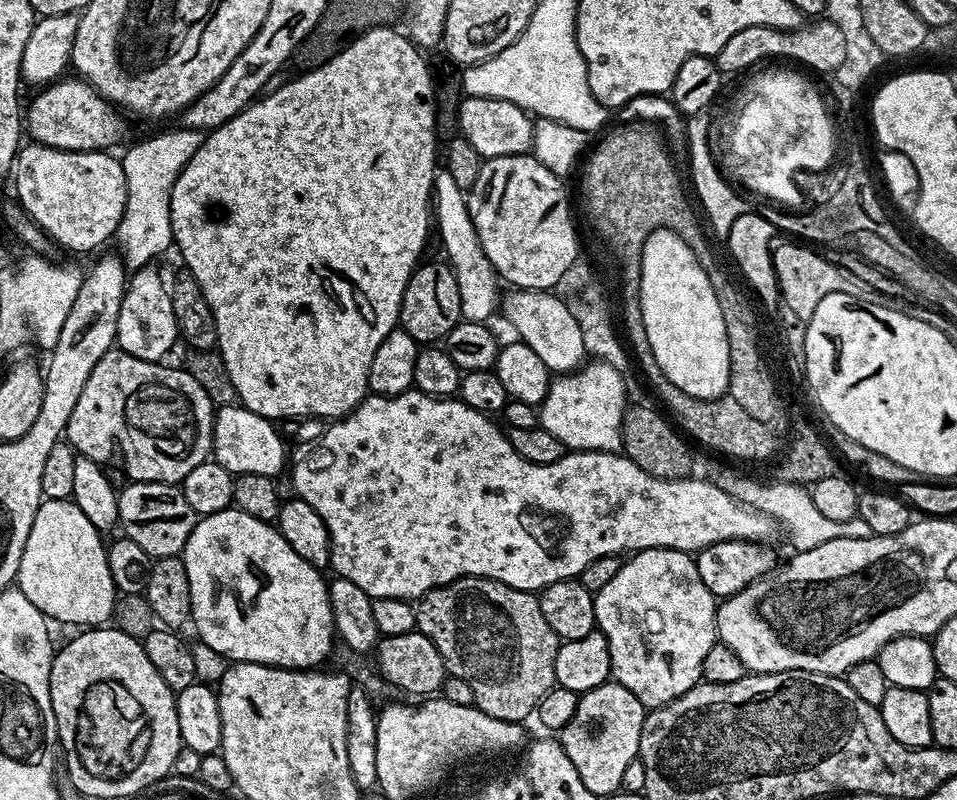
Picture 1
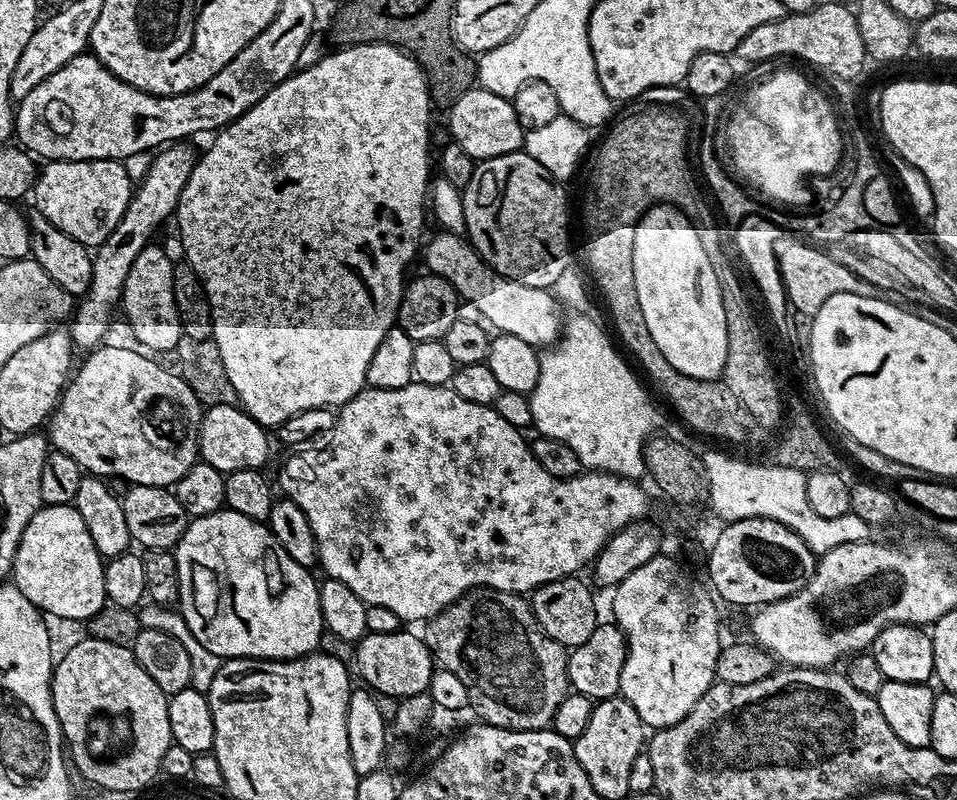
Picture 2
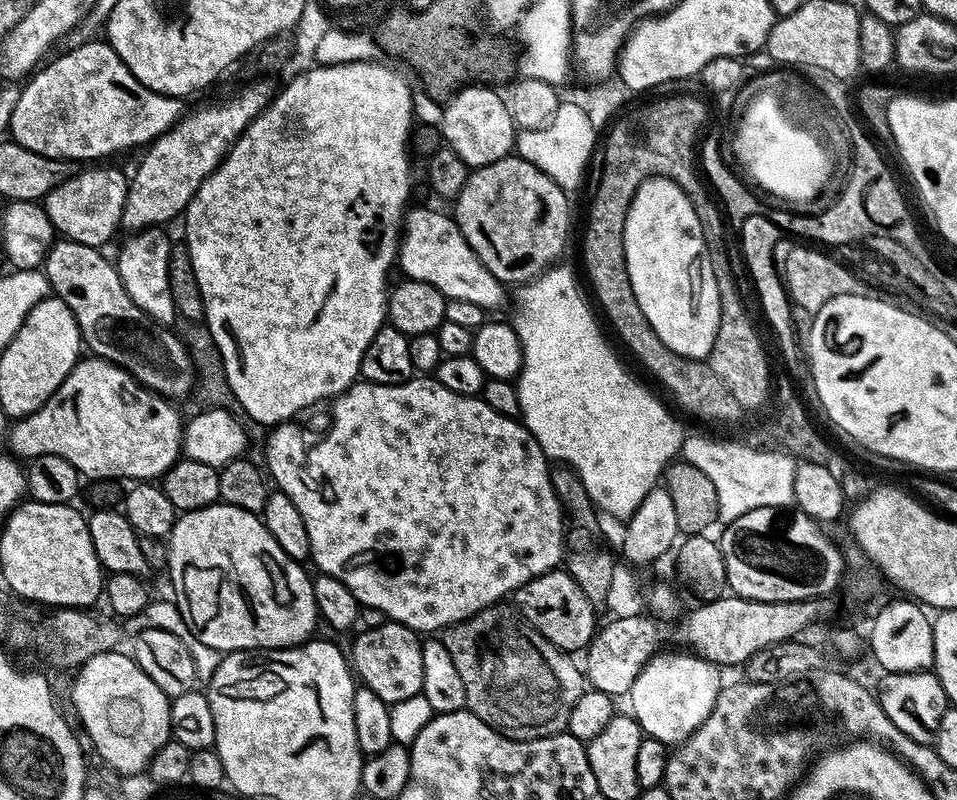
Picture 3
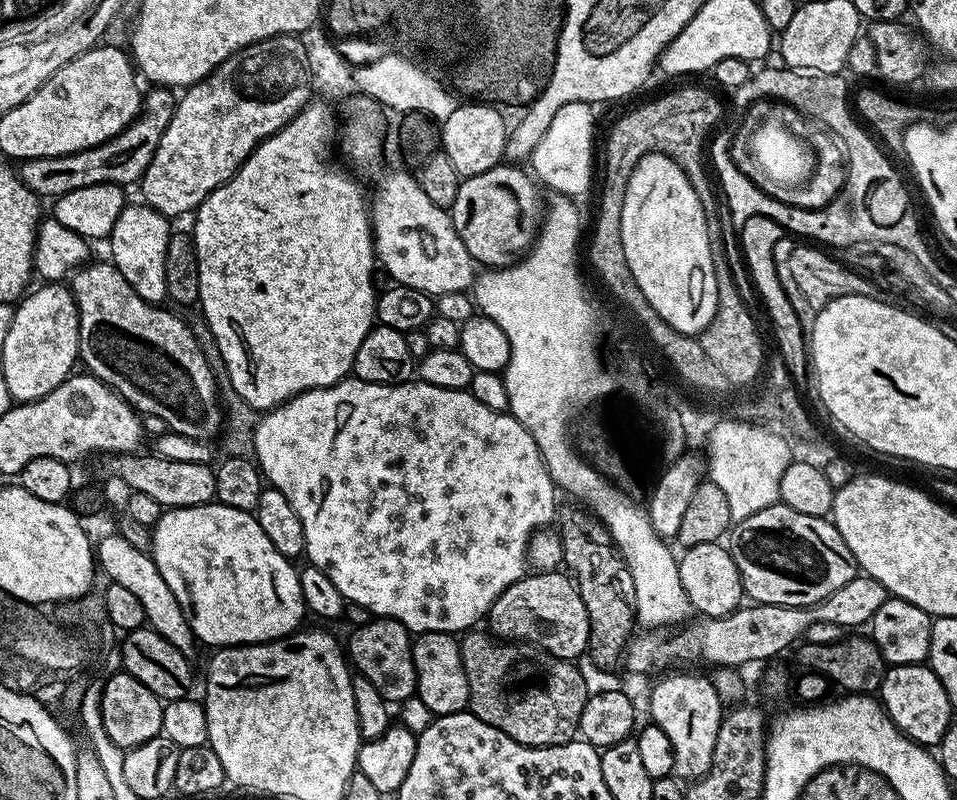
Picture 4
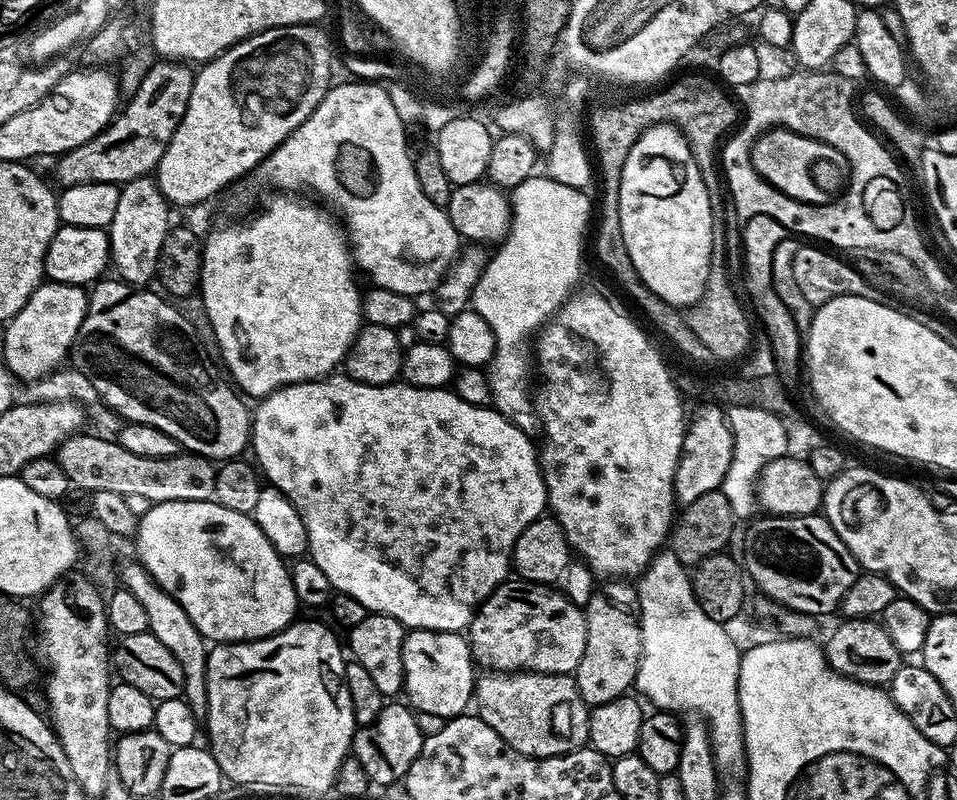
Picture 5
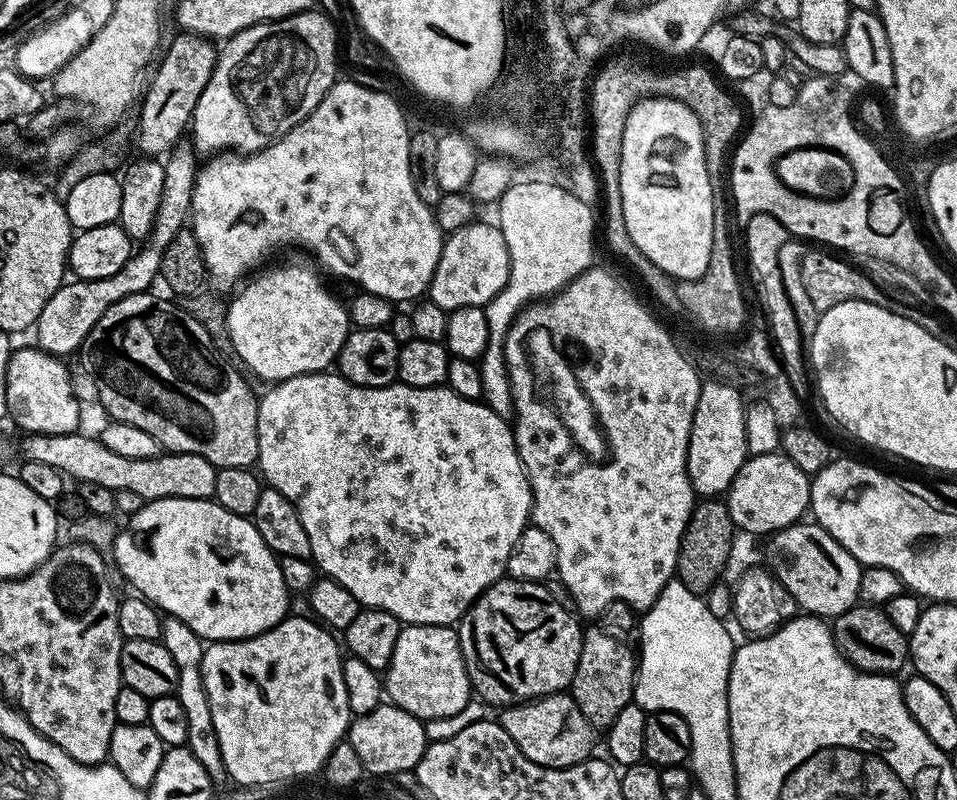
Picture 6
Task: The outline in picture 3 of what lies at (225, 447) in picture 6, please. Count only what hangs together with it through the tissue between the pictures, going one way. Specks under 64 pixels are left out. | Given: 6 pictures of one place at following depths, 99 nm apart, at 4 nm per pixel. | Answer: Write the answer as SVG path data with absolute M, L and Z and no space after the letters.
M60 238L44 255L42 271L48 280L49 289L70 306L74 318L80 327L80 339L83 347L88 348L93 357L108 360L117 364L122 370L129 372L144 388L167 396L173 402L180 402L184 395L191 393L194 388L194 369L188 356L186 346L179 335L171 327L158 324L147 316L138 306L134 306L134 298L126 294L126 286L122 286L122 278L118 274L115 263L103 256L100 248L91 248L82 242L74 242Z

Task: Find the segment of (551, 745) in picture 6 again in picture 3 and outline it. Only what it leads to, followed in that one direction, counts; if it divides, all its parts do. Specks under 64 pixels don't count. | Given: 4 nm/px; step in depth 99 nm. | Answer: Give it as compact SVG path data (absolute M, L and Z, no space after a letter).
M501 602L475 612L470 618L452 624L443 629L442 639L454 658L454 667L462 677L462 686L466 686L466 708L482 722L486 722L495 732L509 736L515 740L537 740L547 736L556 736L567 729L570 722L570 710L574 710L574 702L582 698L586 691L586 677L581 665L576 664L569 653L551 644L538 630L520 618L515 607Z

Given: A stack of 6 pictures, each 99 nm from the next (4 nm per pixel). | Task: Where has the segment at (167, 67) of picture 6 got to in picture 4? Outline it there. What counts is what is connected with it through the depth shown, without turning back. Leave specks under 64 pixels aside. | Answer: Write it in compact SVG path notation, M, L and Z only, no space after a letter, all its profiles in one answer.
M149 87L143 93L139 116L105 144L61 156L23 161L19 165L18 174L22 182L26 182L26 186L30 186L30 190L34 190L34 194L41 198L47 198L47 196L55 198L62 194L70 194L70 190L82 190L82 186L135 185L144 177L144 171L148 169L158 150L158 142L162 142L162 134L166 134L166 126L170 126L172 109L175 108L176 102L177 97L173 89Z

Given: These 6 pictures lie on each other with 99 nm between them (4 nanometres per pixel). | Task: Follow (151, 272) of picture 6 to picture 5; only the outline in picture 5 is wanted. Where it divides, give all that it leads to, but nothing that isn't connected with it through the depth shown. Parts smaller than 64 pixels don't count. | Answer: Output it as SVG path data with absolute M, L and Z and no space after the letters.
M45 282L30 296L30 302L26 302L16 317L7 321L2 360L17 381L43 381L67 361L64 360L67 356L69 359L76 335L88 313L89 297L81 285Z

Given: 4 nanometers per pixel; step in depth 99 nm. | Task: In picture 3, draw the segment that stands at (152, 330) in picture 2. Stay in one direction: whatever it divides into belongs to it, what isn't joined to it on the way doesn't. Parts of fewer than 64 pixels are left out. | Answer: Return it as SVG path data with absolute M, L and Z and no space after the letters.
M163 227L145 228L129 235L128 241L120 248L120 253L114 256L114 263L118 274L122 278L122 286L126 286L126 294L134 298L134 306L142 310L148 317L158 324L172 326L178 317L174 298L170 298L170 250L173 241L168 240Z

